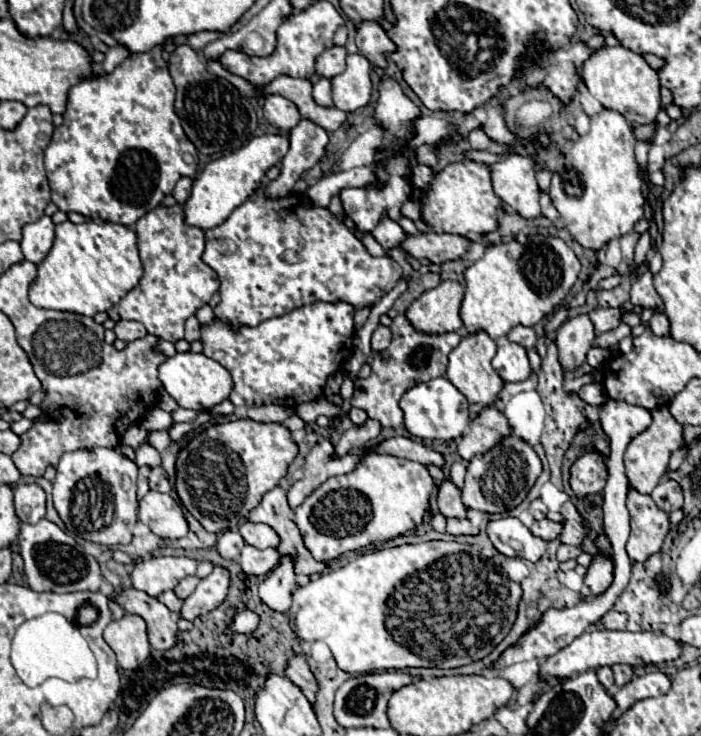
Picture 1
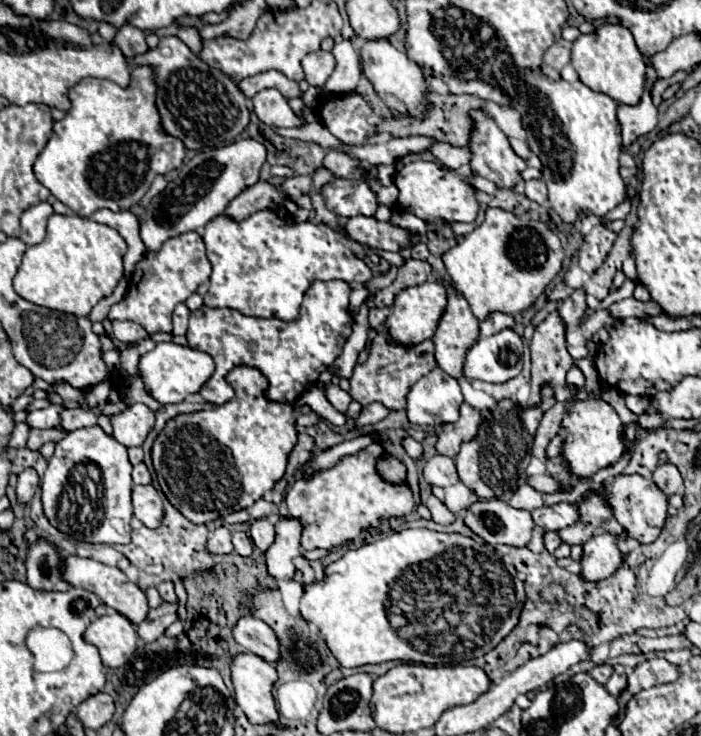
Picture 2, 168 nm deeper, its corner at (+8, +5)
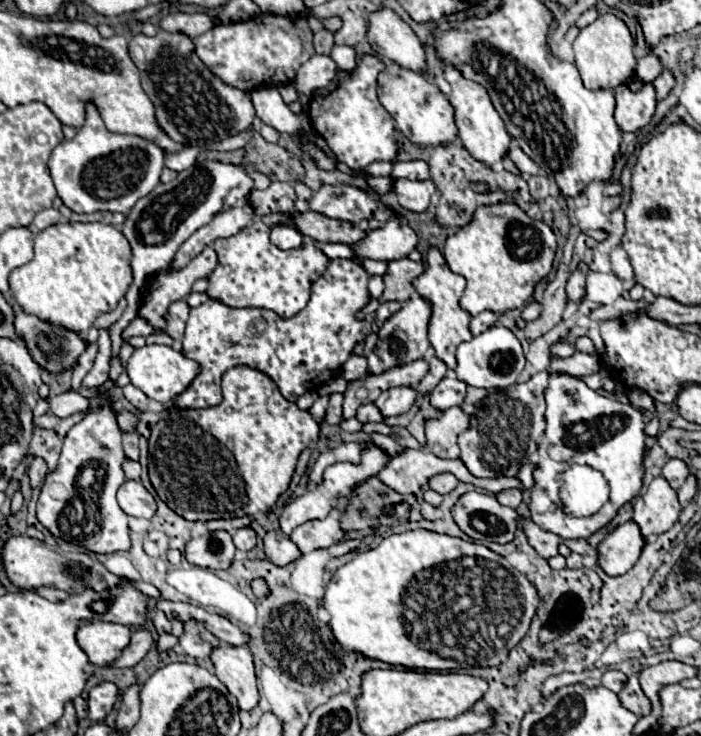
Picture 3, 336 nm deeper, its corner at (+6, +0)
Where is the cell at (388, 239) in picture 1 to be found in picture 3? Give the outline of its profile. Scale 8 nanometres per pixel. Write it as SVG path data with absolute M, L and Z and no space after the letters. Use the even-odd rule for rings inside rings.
M282 229L282 233L272 233L270 235L270 241L278 249L298 249L302 245L302 239L304 237L300 233L296 233L294 229L286 229L286 231L290 231L290 233L284 233L284 229Z

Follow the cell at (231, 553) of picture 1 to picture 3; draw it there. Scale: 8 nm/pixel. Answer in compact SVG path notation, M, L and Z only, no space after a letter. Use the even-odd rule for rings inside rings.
M212 531L186 543L186 561L204 569L228 569L236 547L228 531Z

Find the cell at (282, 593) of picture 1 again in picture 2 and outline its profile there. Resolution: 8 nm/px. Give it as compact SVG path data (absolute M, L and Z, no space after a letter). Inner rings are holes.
M280 518L276 522L276 540L266 550L268 574L274 580L294 578L294 558L300 554L300 532L302 526L296 518Z

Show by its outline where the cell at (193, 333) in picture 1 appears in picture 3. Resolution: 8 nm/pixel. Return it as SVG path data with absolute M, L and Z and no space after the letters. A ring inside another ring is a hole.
M174 301L170 307L168 307L168 313L166 313L166 333L174 339L174 341L180 341L182 335L184 335L184 327L186 327L186 319L188 319L188 303L186 301Z

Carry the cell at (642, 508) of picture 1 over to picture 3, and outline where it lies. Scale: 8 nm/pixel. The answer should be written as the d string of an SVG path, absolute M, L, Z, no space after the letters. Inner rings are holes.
M656 477L648 491L636 499L634 521L640 525L644 537L668 531L680 515L682 507L678 503L676 491L668 485L664 477Z

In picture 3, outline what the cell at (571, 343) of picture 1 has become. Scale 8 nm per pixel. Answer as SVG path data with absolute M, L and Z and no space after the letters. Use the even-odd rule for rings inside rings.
M584 261L578 263L578 267L570 273L568 285L566 285L566 293L570 301L580 301L584 297L584 289L586 289L586 273L588 273L588 265Z

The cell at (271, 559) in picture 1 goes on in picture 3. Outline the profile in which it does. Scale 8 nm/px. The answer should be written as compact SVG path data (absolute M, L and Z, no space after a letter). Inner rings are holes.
M242 527L242 529L236 529L234 531L234 537L232 539L234 539L236 549L250 551L256 545L256 531L252 527Z

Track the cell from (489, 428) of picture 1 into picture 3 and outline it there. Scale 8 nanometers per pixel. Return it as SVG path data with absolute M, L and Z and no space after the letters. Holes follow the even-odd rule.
M450 407L442 411L440 417L426 421L426 447L442 459L456 459L460 449L456 437L468 427L470 417L462 413L460 407Z

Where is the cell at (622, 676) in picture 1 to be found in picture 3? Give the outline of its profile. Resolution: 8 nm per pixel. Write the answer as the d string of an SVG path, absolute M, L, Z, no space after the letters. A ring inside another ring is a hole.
M630 677L630 679L628 679L626 687L618 693L618 697L620 697L620 703L622 703L626 709L630 709L632 713L636 713L638 717L648 715L650 709L652 709L650 699L644 695L644 691L642 691L642 687L640 687L640 683L638 683L636 677Z

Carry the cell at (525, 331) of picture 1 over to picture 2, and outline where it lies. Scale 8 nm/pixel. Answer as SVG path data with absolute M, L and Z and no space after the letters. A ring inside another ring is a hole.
M490 314L482 324L480 324L480 334L482 336L492 336L492 334L498 334L500 330L506 330L506 328L514 328L514 318L508 316L508 314Z

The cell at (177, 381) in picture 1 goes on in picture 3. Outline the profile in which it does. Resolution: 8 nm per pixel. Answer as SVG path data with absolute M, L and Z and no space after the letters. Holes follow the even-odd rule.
M144 345L140 349L134 349L134 353L130 355L126 363L126 373L134 387L144 391L150 399L156 399L166 405L192 383L192 379L198 375L198 363L194 363L192 359L186 359L180 351L172 347Z

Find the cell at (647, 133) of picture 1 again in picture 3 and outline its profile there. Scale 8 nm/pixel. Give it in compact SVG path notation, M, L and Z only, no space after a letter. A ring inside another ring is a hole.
M618 85L614 87L614 95L616 95L616 123L624 131L638 131L644 125L648 125L656 107L656 95L652 85L644 85L644 89L640 91L630 91L627 86Z

